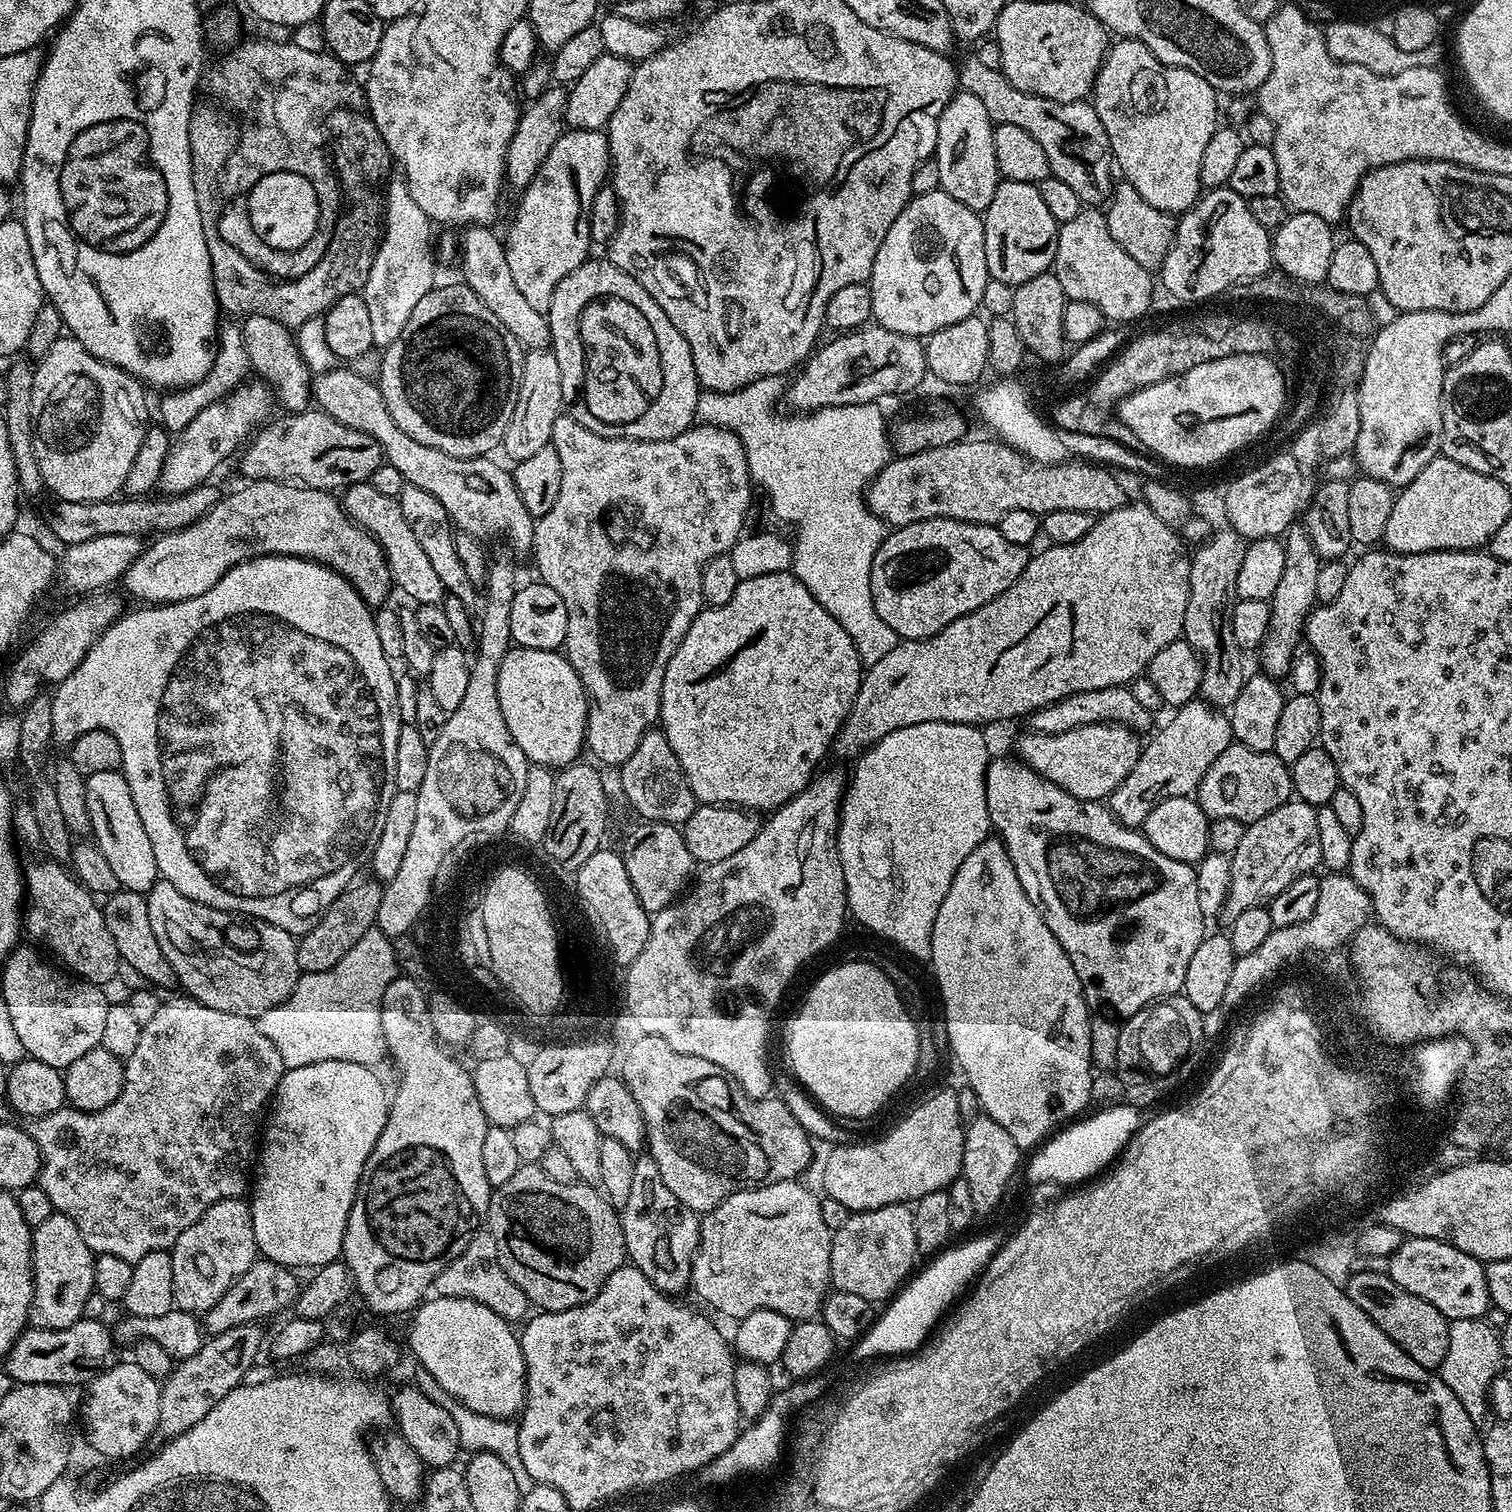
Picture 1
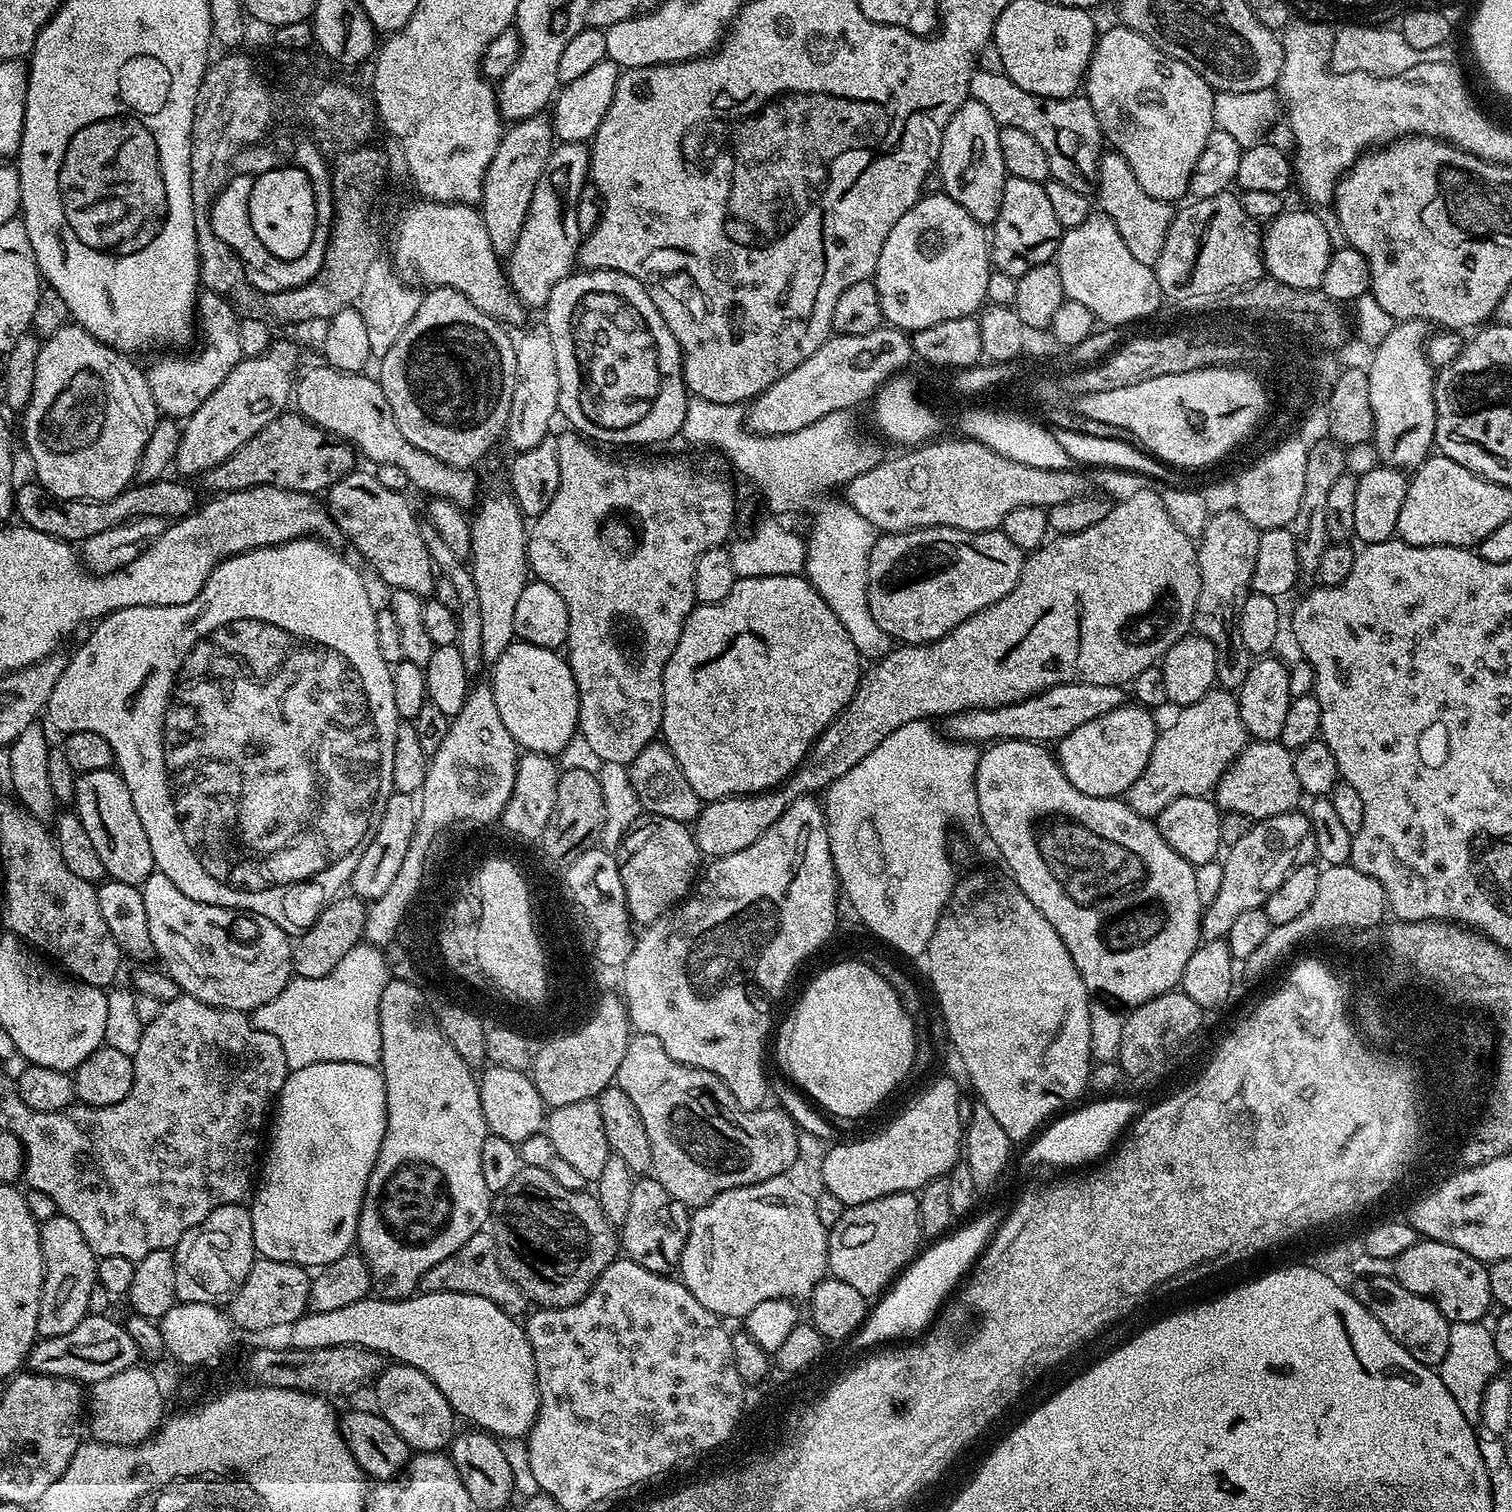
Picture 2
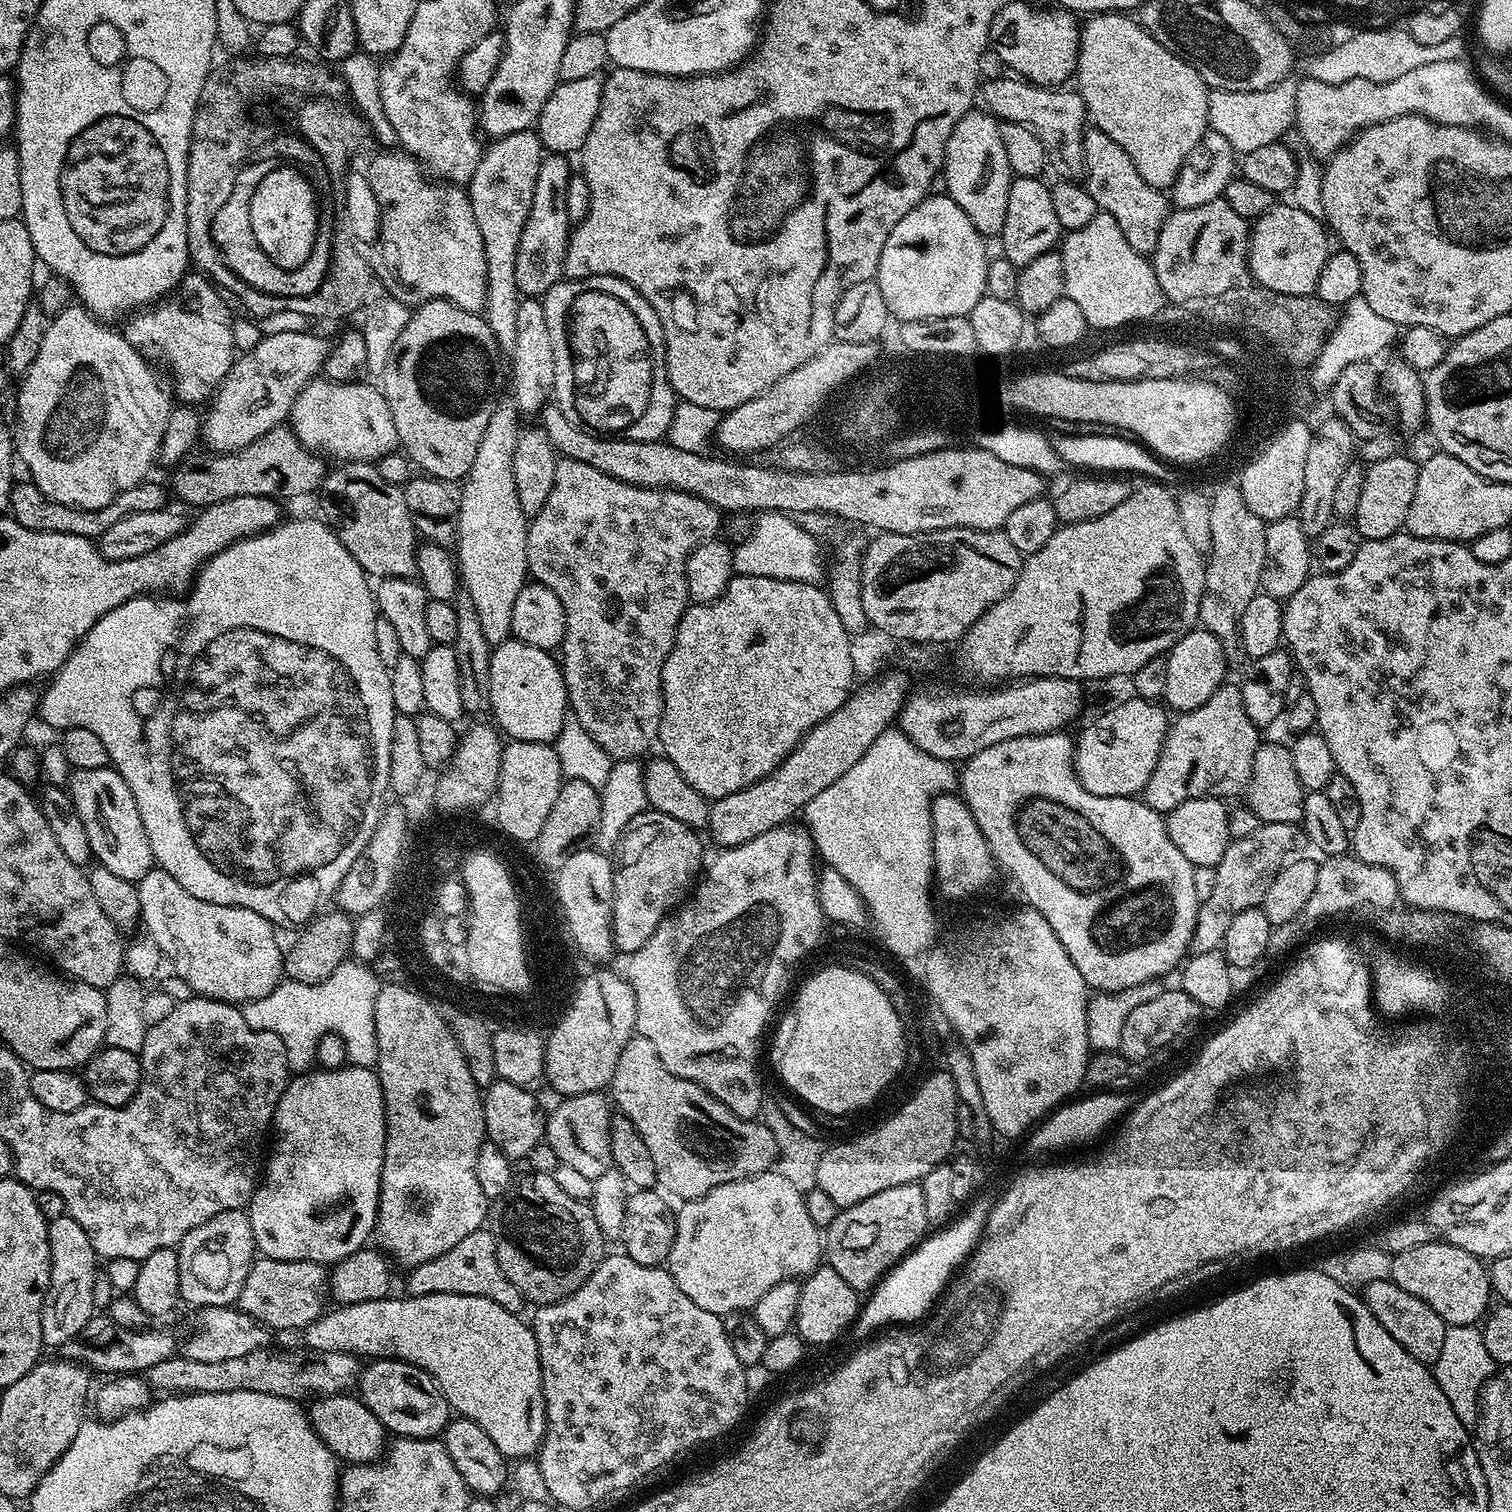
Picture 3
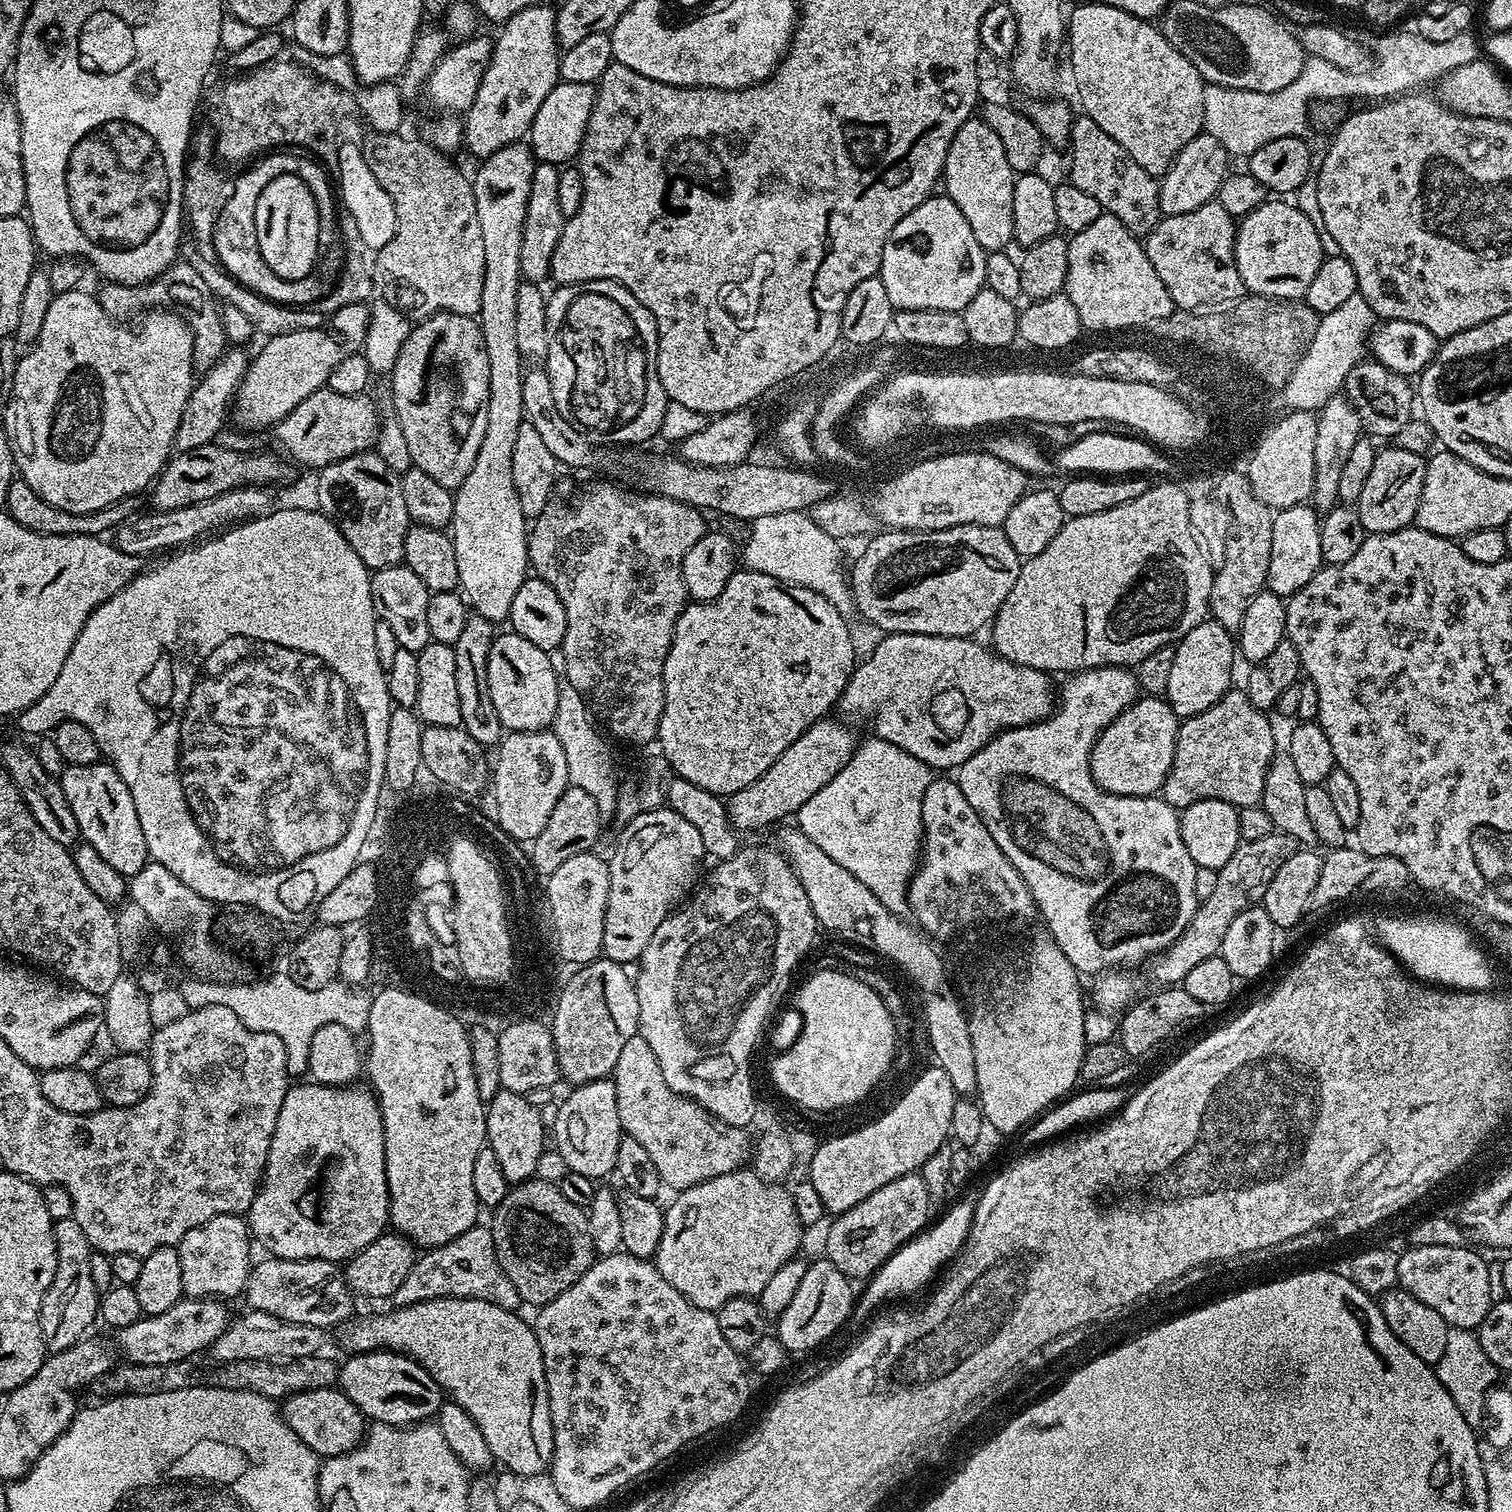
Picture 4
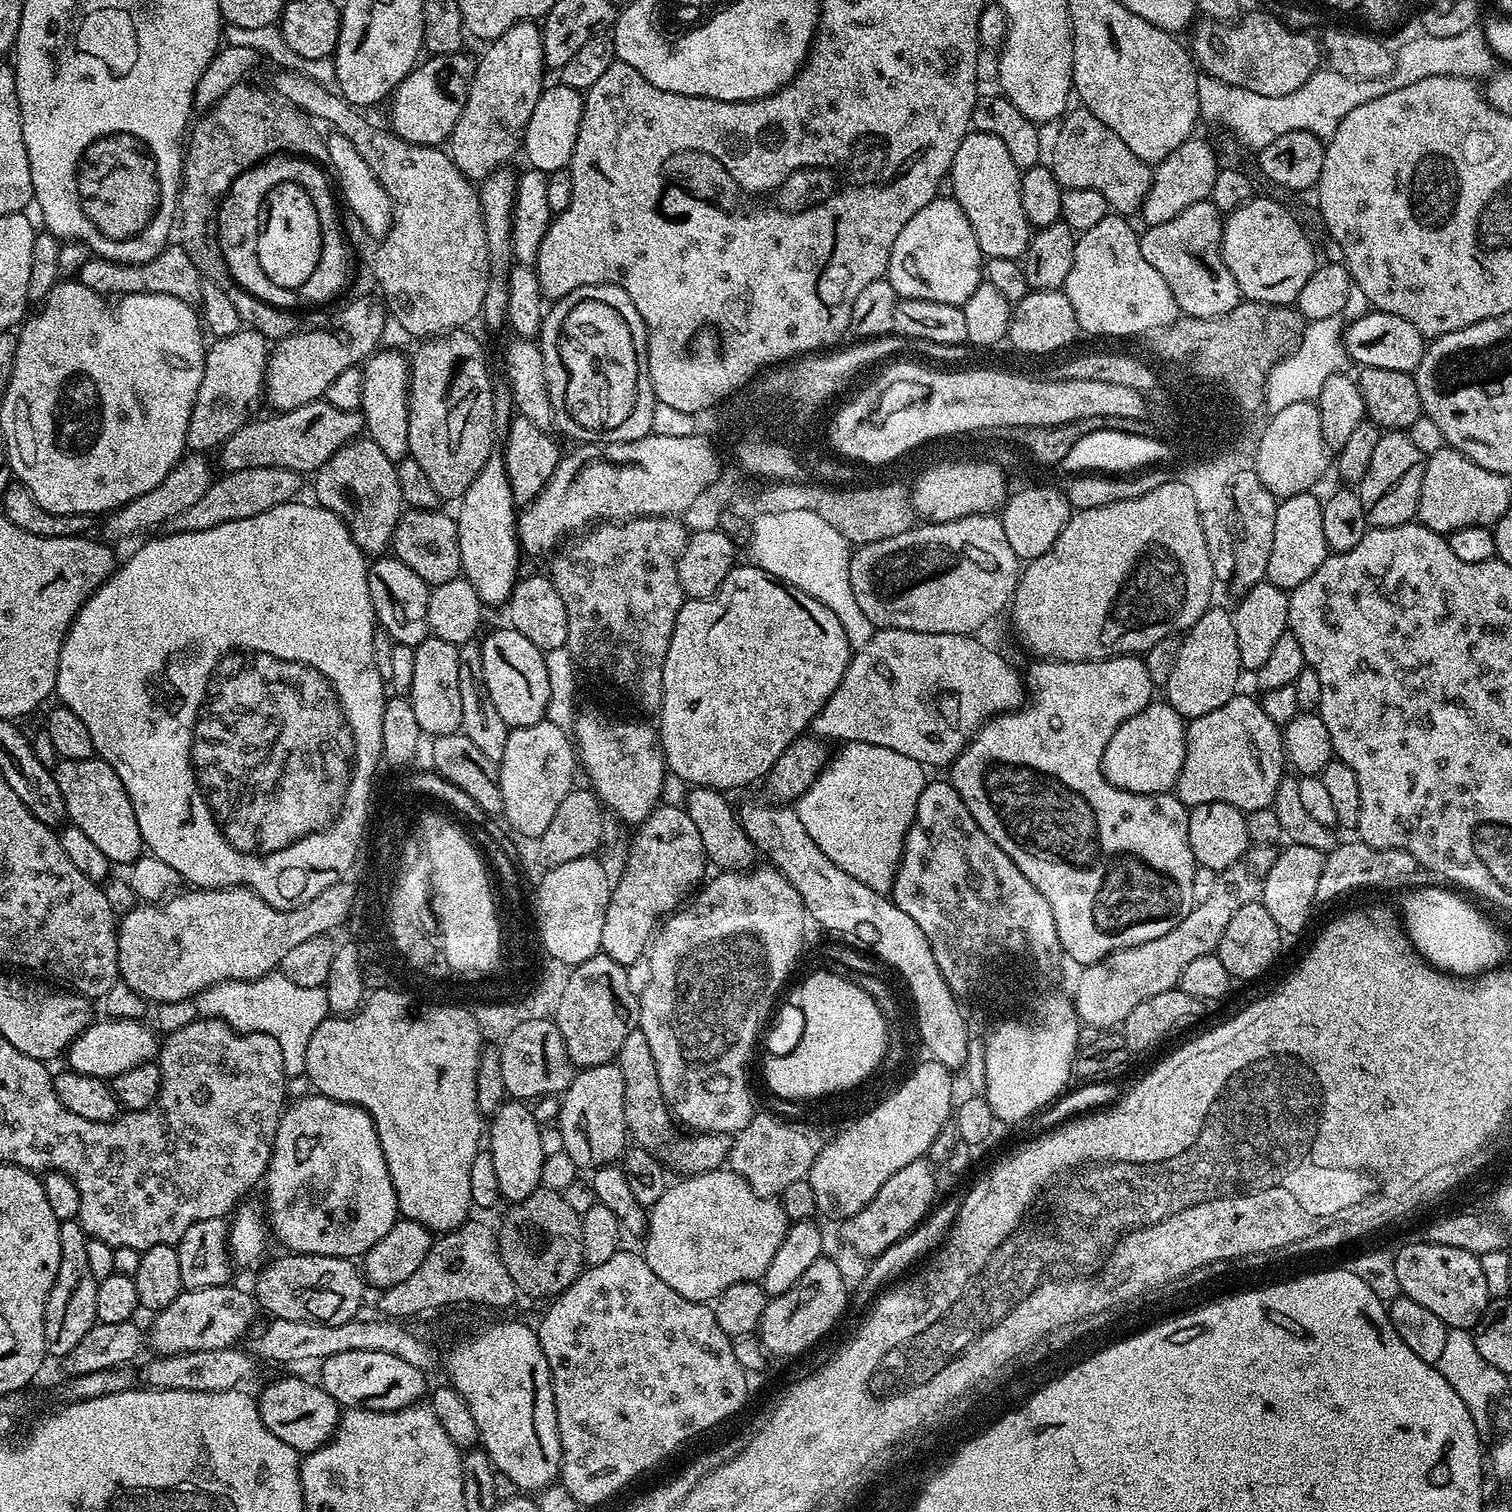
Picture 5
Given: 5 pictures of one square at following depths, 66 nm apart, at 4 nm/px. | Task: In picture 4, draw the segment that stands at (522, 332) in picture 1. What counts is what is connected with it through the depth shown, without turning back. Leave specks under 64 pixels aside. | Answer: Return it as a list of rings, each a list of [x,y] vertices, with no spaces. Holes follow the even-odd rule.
[[[380,133],[370,135],[371,137],[366,143],[367,160],[370,170],[374,172],[374,177],[381,183],[382,189],[386,190],[393,198],[395,204],[397,230],[390,242],[382,247],[375,255],[375,262],[372,263],[372,273],[375,285],[377,286],[379,295],[395,309],[402,311],[405,316],[414,322],[426,320],[434,313],[453,312],[454,314],[462,314],[463,316],[475,317],[480,311],[480,303],[482,302],[482,278],[486,270],[486,253],[482,251],[482,229],[478,227],[478,206],[474,198],[474,190],[472,189],[472,181],[468,176],[464,177],[462,173],[456,169],[456,164],[440,149],[432,147],[427,139],[407,140],[403,134]]]

